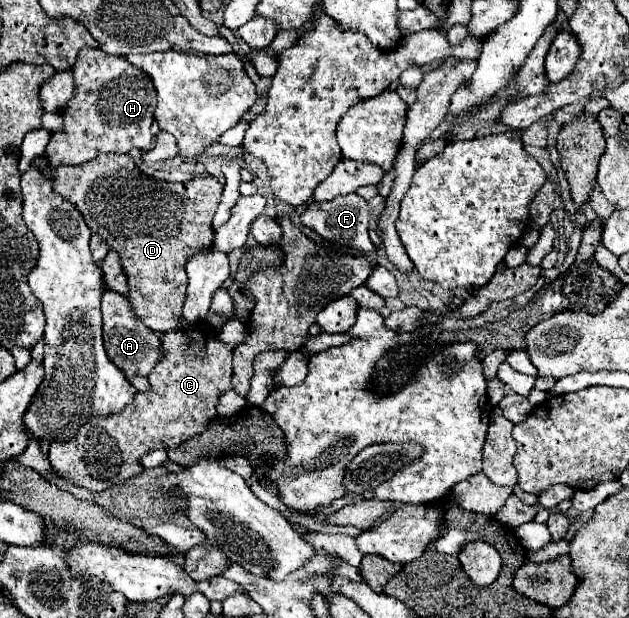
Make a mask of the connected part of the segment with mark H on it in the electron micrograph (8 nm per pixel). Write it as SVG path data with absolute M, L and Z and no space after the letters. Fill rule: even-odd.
M100 47L80 49L74 65L76 95L62 109L64 133L52 135L46 157L52 165L80 165L102 153L128 153L132 147L148 149L152 143L150 127L156 111L156 89L152 79L132 67L124 57L108 55Z

